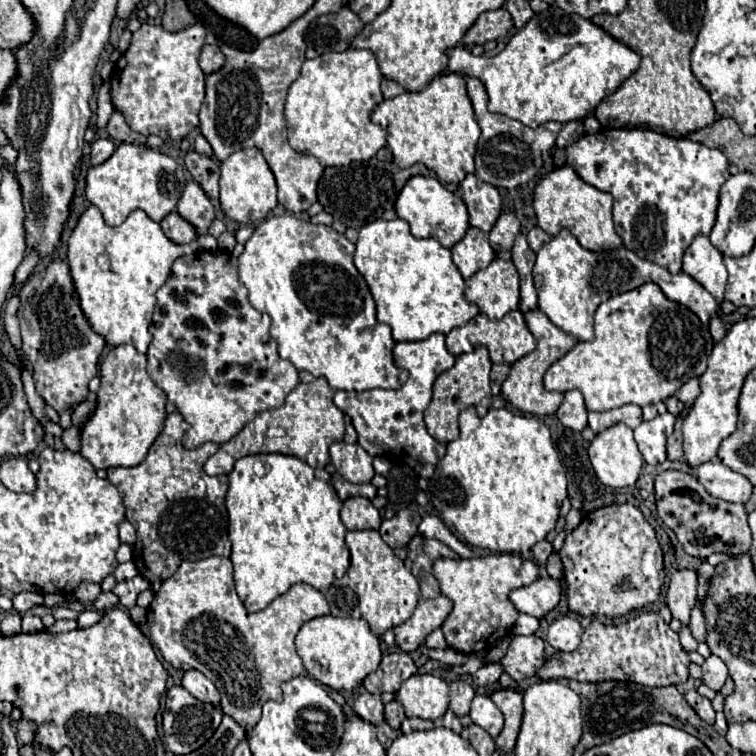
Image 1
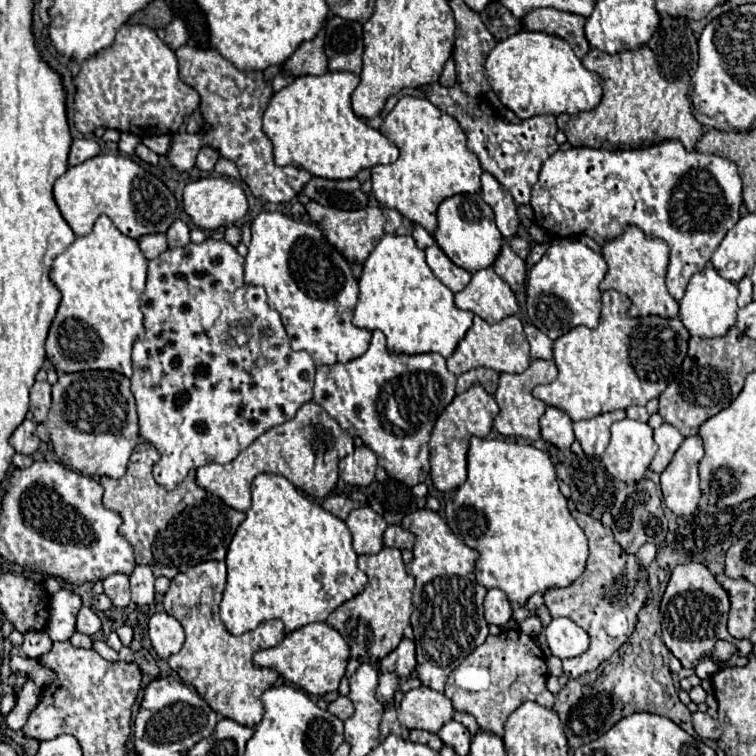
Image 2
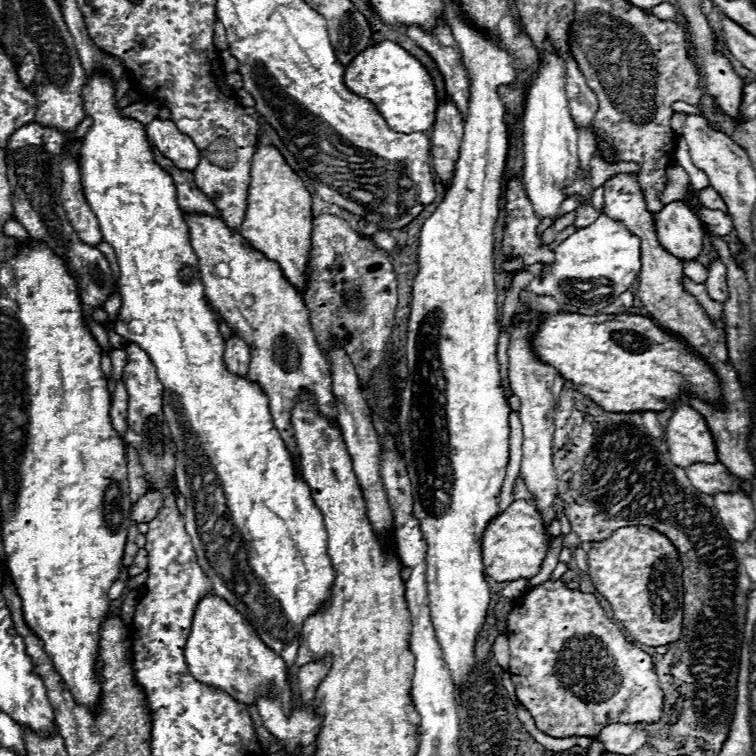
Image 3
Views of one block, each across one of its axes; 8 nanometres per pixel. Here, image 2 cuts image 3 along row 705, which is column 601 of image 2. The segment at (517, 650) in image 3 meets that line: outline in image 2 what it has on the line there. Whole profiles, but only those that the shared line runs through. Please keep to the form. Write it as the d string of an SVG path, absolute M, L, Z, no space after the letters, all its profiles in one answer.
M578 510L572 512L578 526L584 530L590 546L590 556L586 562L586 570L580 578L574 580L570 586L564 588L550 588L544 592L546 606L552 618L566 616L584 628L590 636L590 648L576 658L564 660L564 674L568 678L582 676L600 666L606 658L610 658L622 644L626 644L634 632L638 612L648 602L648 570L638 562L636 554L624 552L624 548L616 542L610 528L602 526L600 520L592 518L590 514L580 514Z

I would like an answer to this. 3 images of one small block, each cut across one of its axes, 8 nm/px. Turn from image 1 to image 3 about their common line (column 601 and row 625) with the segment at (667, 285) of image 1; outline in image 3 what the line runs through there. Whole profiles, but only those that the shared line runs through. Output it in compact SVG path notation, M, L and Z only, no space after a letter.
M96 76L92 80L88 80L88 86L84 88L84 106L86 106L86 116L90 116L92 128L90 132L84 136L82 148L80 148L80 172L82 172L82 186L84 186L84 196L92 208L92 212L98 218L98 228L102 232L104 242L108 242L118 258L118 292L122 298L122 306L120 306L120 316L116 322L116 332L120 336L136 342L152 360L152 364L156 366L158 378L164 386L162 392L162 414L164 414L164 422L170 428L174 446L176 446L176 484L180 494L186 498L186 512L184 512L184 524L188 530L188 536L192 538L192 546L196 550L196 558L200 562L200 568L204 570L204 574L210 578L212 588L218 596L222 596L228 604L232 604L236 610L240 610L244 614L244 618L254 626L254 630L258 632L260 640L272 648L284 662L288 668L292 668L292 662L296 660L296 652L298 652L298 642L300 642L300 634L302 634L302 626L304 620L312 614L316 614L318 610L322 610L330 596L332 596L332 584L334 584L334 568L332 568L332 560L328 558L328 548L326 548L326 528L324 528L324 520L320 510L314 506L312 498L310 498L310 488L308 484L294 476L294 468L292 468L292 458L290 452L286 450L280 432L274 426L274 420L270 416L268 410L268 396L264 394L264 390L260 388L258 382L250 382L242 376L232 374L226 368L224 362L224 338L218 330L218 322L214 318L212 308L208 306L208 300L204 296L204 286L200 280L200 268L198 268L198 258L196 252L190 244L190 234L188 234L188 226L184 220L184 214L176 202L176 188L174 182L170 178L170 174L166 174L156 162L154 156L150 152L150 142L146 138L146 128L142 126L142 122L134 120L134 118L122 118L118 114L116 102L114 102L114 88L110 84L108 78L104 76Z

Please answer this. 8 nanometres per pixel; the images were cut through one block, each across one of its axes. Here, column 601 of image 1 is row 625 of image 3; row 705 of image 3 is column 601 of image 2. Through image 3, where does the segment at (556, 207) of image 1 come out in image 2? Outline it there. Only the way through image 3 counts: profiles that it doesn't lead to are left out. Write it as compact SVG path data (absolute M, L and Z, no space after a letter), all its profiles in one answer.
M626 226L624 232L602 246L602 256L608 264L608 272L600 284L600 290L618 290L626 294L632 302L628 314L630 316L678 316L678 302L668 294L664 276L668 266L668 244L660 238L648 238L638 226Z

